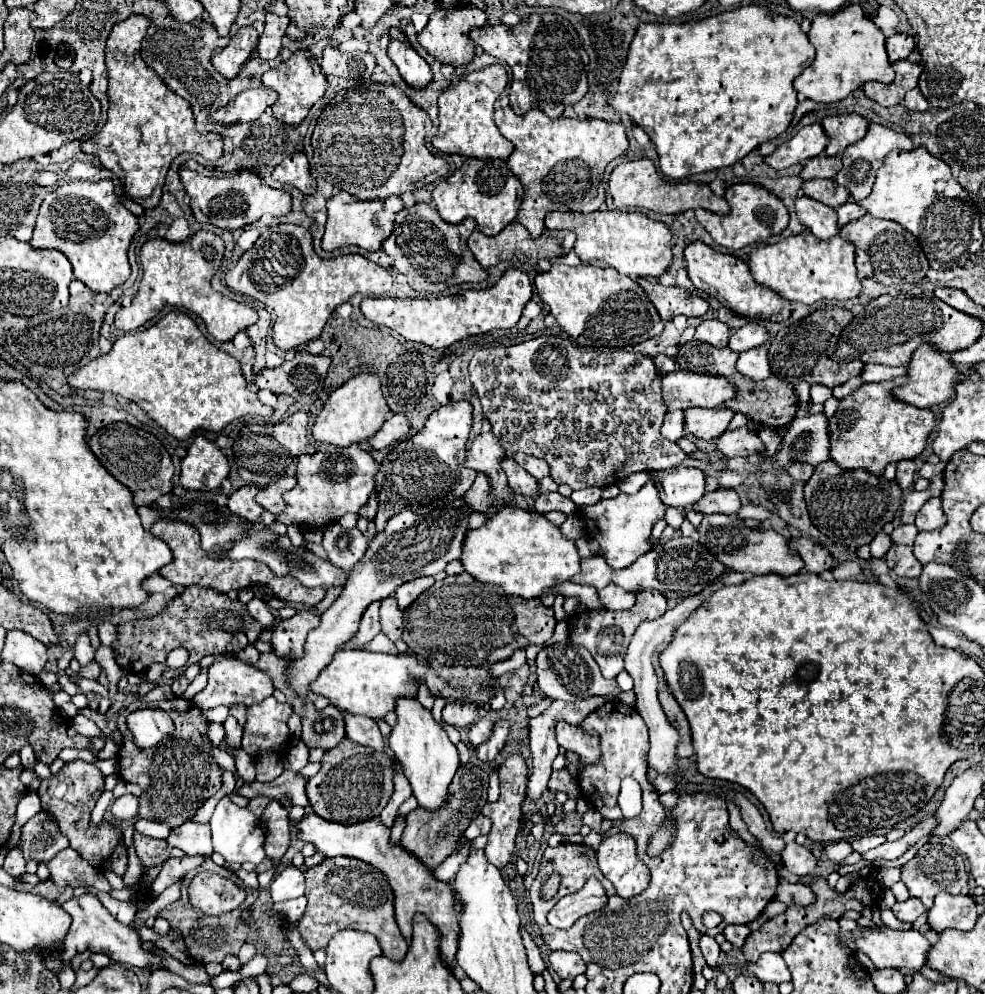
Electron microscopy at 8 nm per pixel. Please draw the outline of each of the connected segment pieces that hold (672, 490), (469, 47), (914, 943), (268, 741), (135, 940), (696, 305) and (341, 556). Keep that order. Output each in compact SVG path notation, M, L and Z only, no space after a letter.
M670 468L670 470L658 470L652 474L660 500L666 506L674 508L690 508L694 506L704 494L706 494L706 476L698 468Z
M458 6L458 8L448 8L448 10L438 10L436 14L430 16L426 28L418 34L418 42L440 62L440 64L452 64L452 66L462 66L468 64L474 58L474 48L476 44L470 40L470 30L476 26L486 24L486 14L480 8L474 6Z
M870 930L854 936L856 950L870 956L876 968L908 968L920 972L932 944L918 930Z
M274 696L246 710L242 750L256 758L260 752L284 752L290 742L288 718L294 714L290 704L280 704Z
M82 894L82 896L74 896L68 902L62 904L62 908L72 916L72 924L70 930L64 938L64 954L62 958L66 962L70 962L70 958L76 952L84 952L84 950L92 950L92 952L102 952L106 954L110 960L114 962L126 962L130 966L138 966L142 970L156 970L156 968L164 968L164 964L160 962L158 956L152 956L148 950L140 948L140 936L130 928L120 924L104 906L102 902L94 896L94 894Z
M638 278L636 282L644 288L644 292L652 300L652 304L656 306L656 310L664 322L672 320L678 314L702 316L708 310L708 302L704 298L694 296L684 288L654 284L654 282L648 282L644 278Z
M338 522L330 524L330 528L324 532L324 542L322 542L328 560L340 566L342 570L350 572L366 554L368 540L358 528L342 528Z

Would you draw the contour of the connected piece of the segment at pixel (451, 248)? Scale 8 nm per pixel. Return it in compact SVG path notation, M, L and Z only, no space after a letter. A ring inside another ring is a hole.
M418 202L412 210L414 212L410 214L410 210L404 208L396 214L394 232L382 242L382 250L392 258L394 268L408 278L408 284L414 290L438 294L454 284L484 282L488 278L488 272L466 246L468 236L476 228L474 218L466 218L460 224L448 224L430 204L424 202Z

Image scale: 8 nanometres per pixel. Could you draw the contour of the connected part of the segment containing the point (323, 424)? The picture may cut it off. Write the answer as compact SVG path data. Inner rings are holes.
M356 374L346 384L342 384L338 390L330 394L330 398L324 404L324 410L318 414L312 436L316 442L328 442L336 446L350 446L354 442L362 442L372 438L386 418L390 416L388 402L382 394L382 384L376 374Z

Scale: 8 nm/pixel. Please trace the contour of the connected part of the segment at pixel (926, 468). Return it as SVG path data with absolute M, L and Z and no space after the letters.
M926 462L919 469L918 473L920 477L929 480L936 475L943 475L945 467L946 467L946 464L943 462L939 462L937 463L937 465Z

